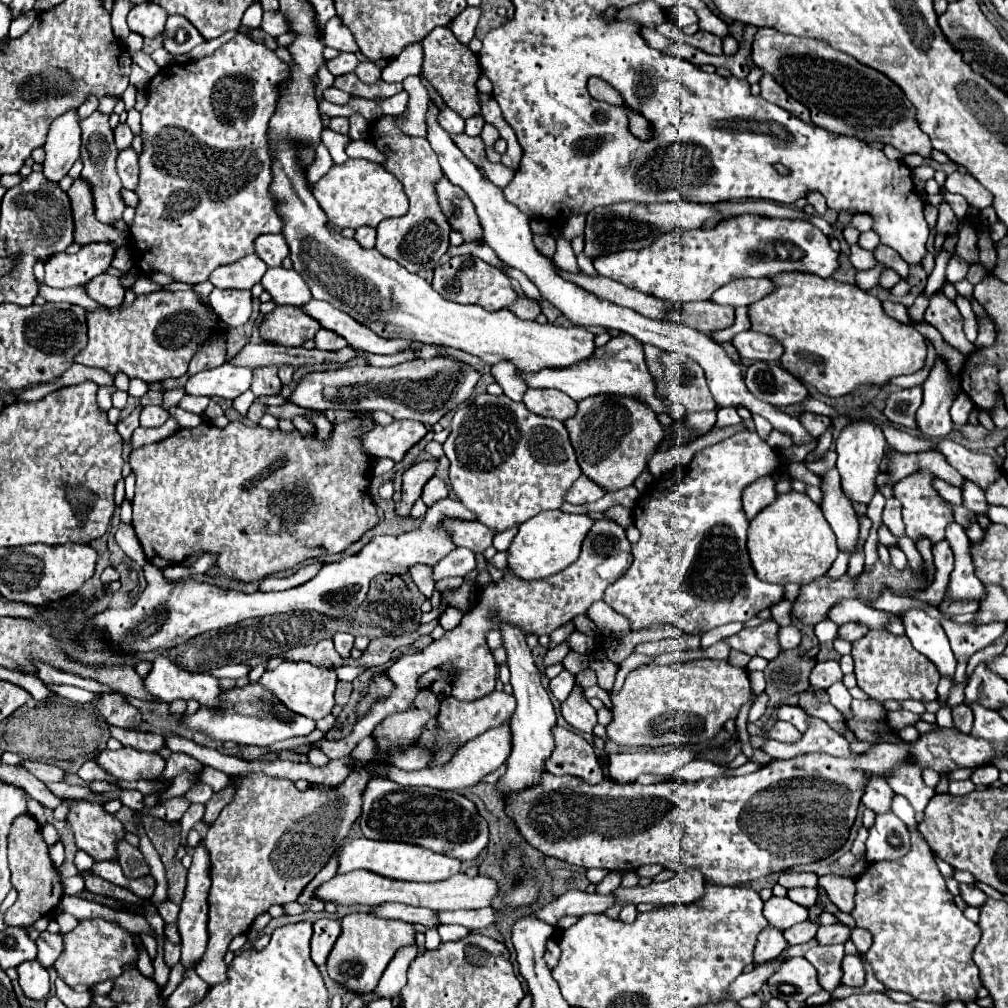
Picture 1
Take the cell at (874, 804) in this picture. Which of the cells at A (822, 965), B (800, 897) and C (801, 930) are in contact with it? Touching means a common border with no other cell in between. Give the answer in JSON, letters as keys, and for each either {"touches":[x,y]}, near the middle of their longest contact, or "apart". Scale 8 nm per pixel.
{"A":"apart","B":"apart","C":"apart"}

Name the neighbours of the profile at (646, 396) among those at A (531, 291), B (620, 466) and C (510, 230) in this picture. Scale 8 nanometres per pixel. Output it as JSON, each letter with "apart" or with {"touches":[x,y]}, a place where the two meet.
{"A":"apart","B":{"touches":[622,396]},"C":{"touches":[632,337]}}

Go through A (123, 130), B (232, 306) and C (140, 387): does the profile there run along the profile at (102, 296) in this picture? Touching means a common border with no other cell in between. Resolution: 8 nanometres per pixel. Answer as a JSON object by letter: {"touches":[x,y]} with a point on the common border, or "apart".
{"A":"apart","B":"apart","C":"apart"}

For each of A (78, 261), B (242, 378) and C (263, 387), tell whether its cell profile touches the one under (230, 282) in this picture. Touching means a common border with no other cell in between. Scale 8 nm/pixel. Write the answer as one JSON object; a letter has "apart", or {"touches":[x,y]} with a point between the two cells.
{"A":"apart","B":"apart","C":"apart"}

